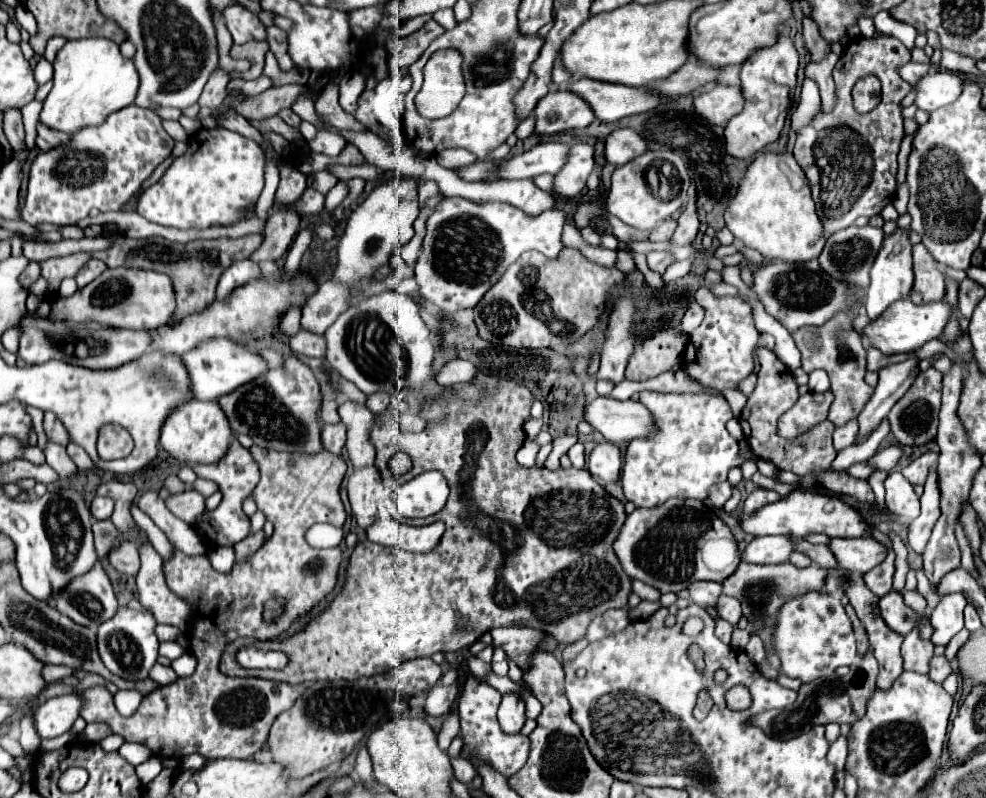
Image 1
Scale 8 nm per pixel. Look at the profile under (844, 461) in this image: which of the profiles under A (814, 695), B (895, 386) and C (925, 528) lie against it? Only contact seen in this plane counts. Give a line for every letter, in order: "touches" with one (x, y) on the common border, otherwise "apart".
A: apart
B: touches (872, 433)
C: apart

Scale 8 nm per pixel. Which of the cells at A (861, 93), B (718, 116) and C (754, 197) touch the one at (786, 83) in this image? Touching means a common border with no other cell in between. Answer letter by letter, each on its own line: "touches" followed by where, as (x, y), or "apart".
A: apart
B: touches (743, 104)
C: touches (756, 155)

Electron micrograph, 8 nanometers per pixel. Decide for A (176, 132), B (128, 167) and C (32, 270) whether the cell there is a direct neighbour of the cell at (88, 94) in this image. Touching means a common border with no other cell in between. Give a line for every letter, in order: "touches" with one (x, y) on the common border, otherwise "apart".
A: apart
B: touches (105, 119)
C: apart

